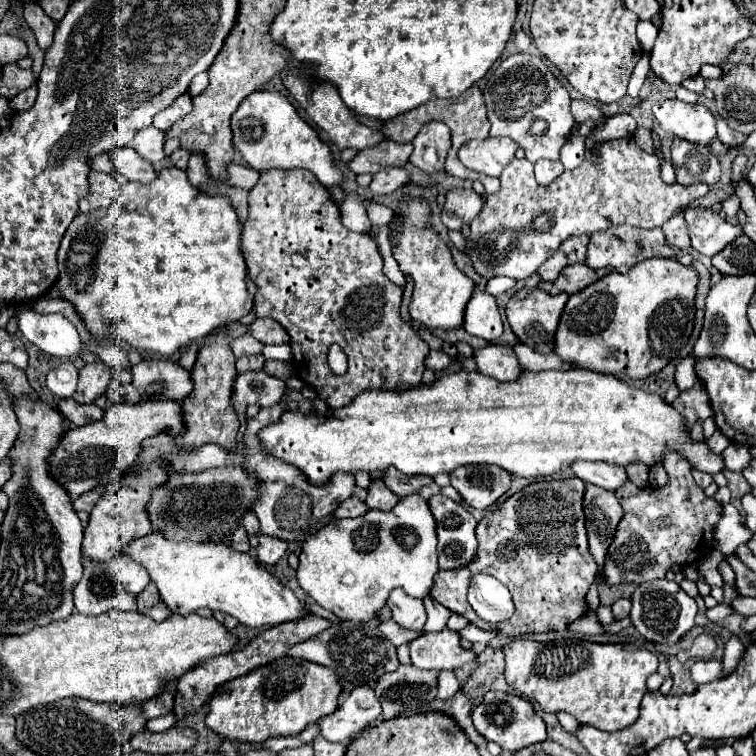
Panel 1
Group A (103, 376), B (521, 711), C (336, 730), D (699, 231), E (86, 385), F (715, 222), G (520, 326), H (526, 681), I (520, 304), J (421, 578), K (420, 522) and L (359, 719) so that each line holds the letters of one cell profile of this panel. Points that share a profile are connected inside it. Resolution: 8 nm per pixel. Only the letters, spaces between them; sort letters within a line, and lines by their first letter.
A E
B
C L
D F
G I
H
J K

